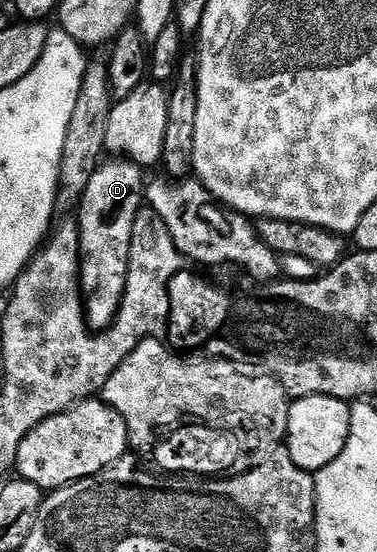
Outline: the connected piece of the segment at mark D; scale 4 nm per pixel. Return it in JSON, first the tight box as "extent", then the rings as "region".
{"extent":[76,157,146,331],"region":[[[122,157],[111,160],[103,162],[93,174],[76,213],[82,253],[80,286],[86,294],[84,310],[87,324],[96,331],[109,328],[120,308],[132,226],[145,200],[146,179],[140,166]]]}

